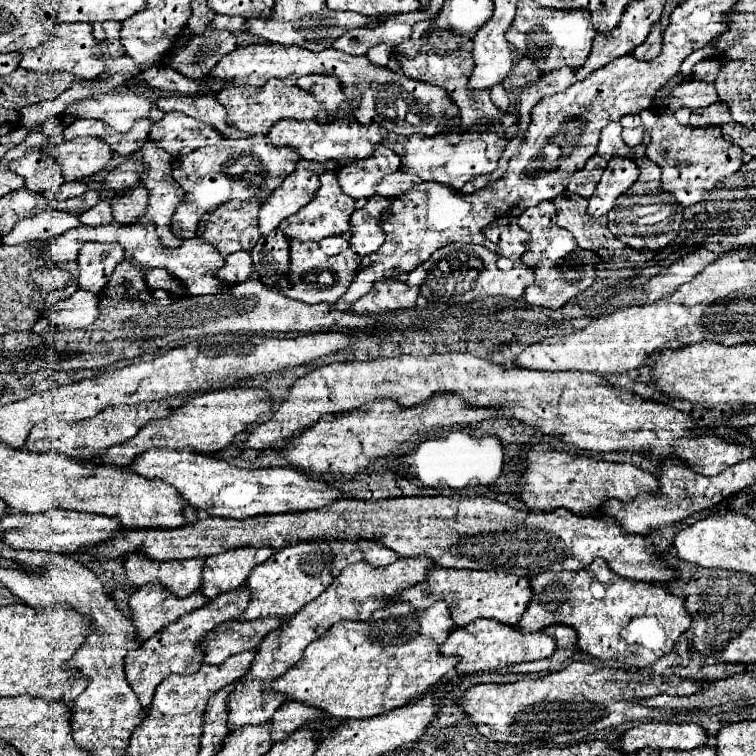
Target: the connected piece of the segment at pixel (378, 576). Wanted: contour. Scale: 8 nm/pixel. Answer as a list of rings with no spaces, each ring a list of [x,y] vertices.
[[[398,558],[394,564],[384,566],[384,568],[376,568],[368,562],[356,562],[356,564],[346,566],[340,572],[340,576],[336,576],[334,582],[316,600],[308,602],[304,610],[288,618],[284,626],[266,634],[250,670],[236,682],[234,692],[228,694],[228,700],[226,700],[228,730],[232,732],[244,724],[270,722],[274,712],[286,700],[286,698],[280,698],[280,694],[272,694],[270,684],[302,658],[310,642],[320,638],[332,624],[340,620],[368,620],[374,610],[384,606],[386,598],[396,598],[404,588],[422,582],[426,578],[428,568],[432,566],[434,564],[430,564],[428,558]]]

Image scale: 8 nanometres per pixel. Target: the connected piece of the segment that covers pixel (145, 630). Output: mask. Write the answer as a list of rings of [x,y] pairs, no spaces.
[[[148,584],[130,596],[128,608],[132,612],[132,624],[136,628],[136,640],[152,638],[160,628],[176,622],[180,616],[198,610],[206,604],[206,598],[196,592],[190,598],[176,598],[160,584]]]

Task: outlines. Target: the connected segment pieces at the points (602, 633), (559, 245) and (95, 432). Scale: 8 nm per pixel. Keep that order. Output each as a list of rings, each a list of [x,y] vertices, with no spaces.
[[[596,560],[596,564],[600,564],[600,570],[542,572],[530,578],[532,598],[516,626],[518,632],[532,634],[552,624],[566,624],[576,630],[578,648],[594,658],[626,660],[634,668],[652,666],[688,630],[690,616],[684,602],[662,584],[626,580],[614,574],[604,560]]]
[[[540,202],[536,208],[528,208],[518,216],[518,226],[530,234],[528,250],[522,256],[522,262],[534,270],[536,280],[528,290],[524,292],[524,300],[530,306],[542,306],[558,310],[562,308],[570,298],[582,294],[592,286],[596,280],[596,266],[600,262],[600,256],[592,250],[584,250],[576,244],[574,236],[556,226],[556,208],[554,202]]]
[[[144,402],[144,404],[134,404],[134,406],[116,406],[116,408],[106,408],[98,412],[94,418],[82,420],[82,422],[40,422],[32,428],[24,448],[30,452],[60,452],[70,458],[80,458],[80,460],[90,460],[104,452],[106,448],[114,444],[122,444],[138,434],[142,426],[146,426],[148,420],[154,418],[164,418],[170,414],[168,404],[164,402]]]

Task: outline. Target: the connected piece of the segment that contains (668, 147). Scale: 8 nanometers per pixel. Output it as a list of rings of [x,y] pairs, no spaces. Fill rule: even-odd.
[[[664,112],[662,123],[659,119],[651,130],[652,140],[648,144],[648,158],[656,162],[662,170],[662,184],[664,192],[674,194],[678,204],[690,208],[704,200],[704,192],[712,192],[720,180],[728,176],[728,172],[736,172],[744,162],[744,152],[732,142],[722,138],[722,130],[718,126],[682,126],[676,122],[672,112]]]

